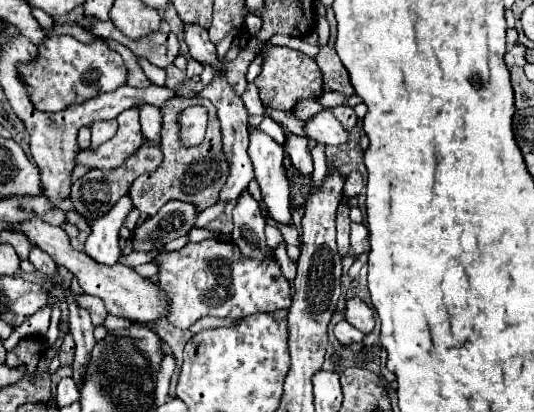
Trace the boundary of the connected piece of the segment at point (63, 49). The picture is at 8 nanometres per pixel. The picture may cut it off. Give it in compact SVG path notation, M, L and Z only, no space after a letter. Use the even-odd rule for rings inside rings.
M49 36L39 46L37 58L17 64L21 80L27 84L35 110L61 112L73 104L83 104L103 92L113 92L127 82L127 68L119 52L107 48L103 38L81 44L73 36Z

